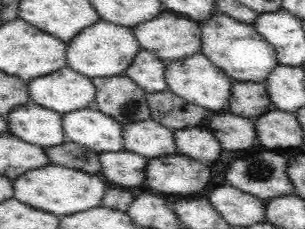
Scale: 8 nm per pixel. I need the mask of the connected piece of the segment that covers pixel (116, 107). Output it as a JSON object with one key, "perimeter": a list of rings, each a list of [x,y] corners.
{"perimeter":[[[126,75],[96,77],[91,79],[95,88],[93,107],[111,116],[121,125],[128,121],[139,121],[151,118],[146,95]]]}

